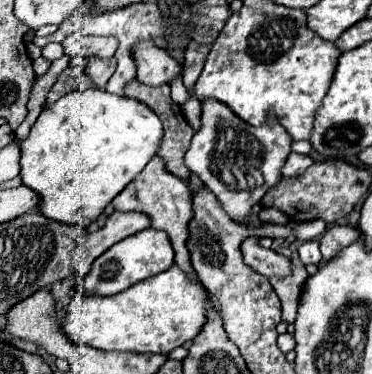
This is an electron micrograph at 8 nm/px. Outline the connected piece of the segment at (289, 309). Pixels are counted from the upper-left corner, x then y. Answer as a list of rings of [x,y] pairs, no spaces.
[[[292,255],[292,263],[294,263],[294,275],[290,279],[270,279],[274,291],[278,293],[280,301],[282,301],[282,319],[292,323],[296,317],[296,307],[298,307],[298,297],[302,293],[302,287],[308,279],[306,267],[300,263],[298,255]]]

